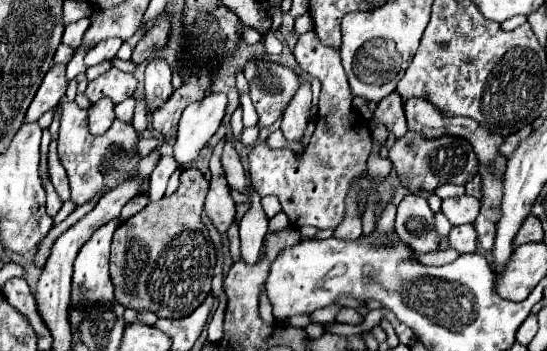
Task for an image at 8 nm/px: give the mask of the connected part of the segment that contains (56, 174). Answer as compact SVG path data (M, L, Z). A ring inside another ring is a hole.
M52 140L49 145L48 171L50 180L62 202L70 199L70 186L67 173L61 165L57 153L57 140Z

